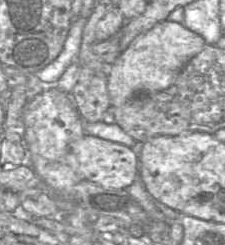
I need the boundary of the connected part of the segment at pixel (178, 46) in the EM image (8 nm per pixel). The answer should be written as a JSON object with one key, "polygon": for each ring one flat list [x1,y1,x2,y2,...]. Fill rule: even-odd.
{"polygon":[[164,20,135,39,108,68,111,107,120,107,142,93,169,88,184,66,205,47,205,40,183,23]]}

